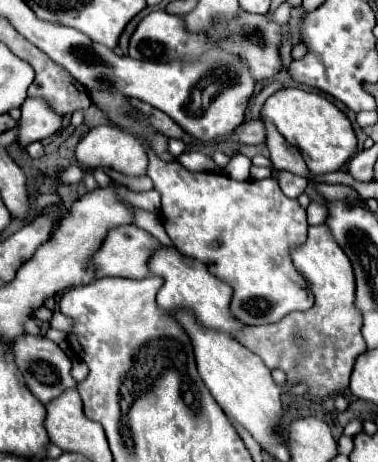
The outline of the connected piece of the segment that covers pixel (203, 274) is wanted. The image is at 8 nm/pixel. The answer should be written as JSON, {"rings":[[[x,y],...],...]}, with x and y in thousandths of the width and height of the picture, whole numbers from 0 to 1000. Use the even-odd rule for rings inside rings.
{"rings":[[[423,532],[407,545],[407,554],[397,554],[392,584],[397,584],[397,593],[434,606],[434,615],[418,628],[418,641],[413,641],[413,654],[418,654],[423,667],[434,667],[434,671],[503,667],[503,671],[519,675],[519,688],[524,688],[529,701],[540,701],[561,714],[598,719],[608,727],[624,714],[640,710],[640,701],[630,693],[619,693],[608,684],[608,671],[603,671],[603,658],[608,658],[608,645],[614,645],[614,623],[603,615],[593,615],[587,606],[577,606],[571,597],[561,597],[534,567],[476,550],[466,537]]]}

